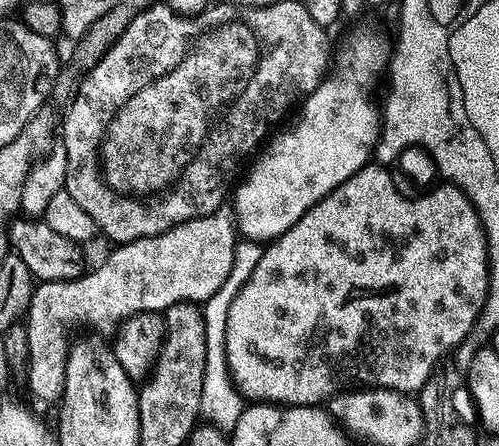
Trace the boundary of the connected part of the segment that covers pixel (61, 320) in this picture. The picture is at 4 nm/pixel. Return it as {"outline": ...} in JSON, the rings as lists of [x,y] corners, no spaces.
{"outline":[[[216,212],[214,214],[207,214],[204,218],[191,218],[188,222],[178,222],[173,228],[169,228],[165,232],[161,232],[157,236],[149,236],[148,238],[138,238],[132,242],[125,242],[114,247],[115,251],[96,268],[95,271],[84,272],[75,279],[69,279],[66,282],[44,282],[40,281],[38,284],[43,287],[43,290],[39,289],[37,285],[35,289],[39,292],[39,298],[31,295],[31,303],[35,305],[35,310],[28,307],[25,310],[25,323],[28,330],[28,360],[25,363],[25,370],[27,370],[27,382],[31,385],[31,390],[40,398],[43,402],[55,402],[58,403],[63,397],[63,385],[65,384],[65,364],[67,363],[67,351],[69,349],[69,337],[67,338],[67,325],[76,318],[79,322],[88,322],[95,330],[108,330],[108,332],[114,331],[118,327],[119,323],[124,318],[131,318],[135,314],[140,314],[146,310],[153,310],[156,312],[166,312],[171,309],[171,306],[177,305],[179,302],[192,303],[192,304],[204,304],[214,296],[216,292],[223,285],[226,284],[226,280],[230,275],[230,270],[234,264],[234,250],[237,243],[237,226],[233,221],[230,213],[223,214],[224,212]]]}

